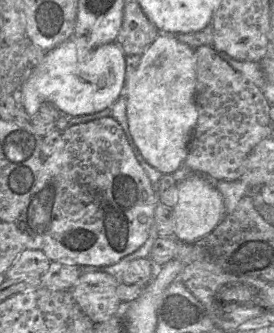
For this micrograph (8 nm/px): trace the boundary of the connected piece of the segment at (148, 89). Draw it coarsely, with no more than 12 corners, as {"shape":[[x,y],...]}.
{"shape":[[159,33],[126,81],[129,131],[163,174],[198,121],[195,49]]}

